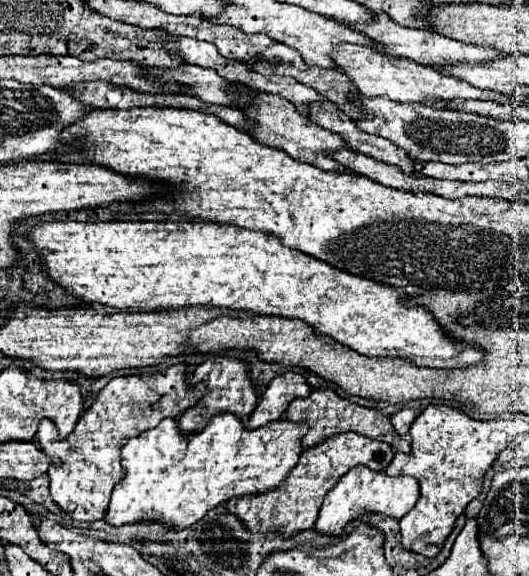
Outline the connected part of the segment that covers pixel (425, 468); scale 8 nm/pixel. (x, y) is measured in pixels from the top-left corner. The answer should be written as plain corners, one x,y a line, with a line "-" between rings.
431,404
415,418
409,430
411,454
407,456
397,452
393,462
385,470
389,476
413,476
421,486
419,502
399,520
403,546
407,550
423,554
427,558
433,558
441,552
465,506
479,496
485,472
493,464
493,460
509,446
509,434
509,420
479,422
451,406

